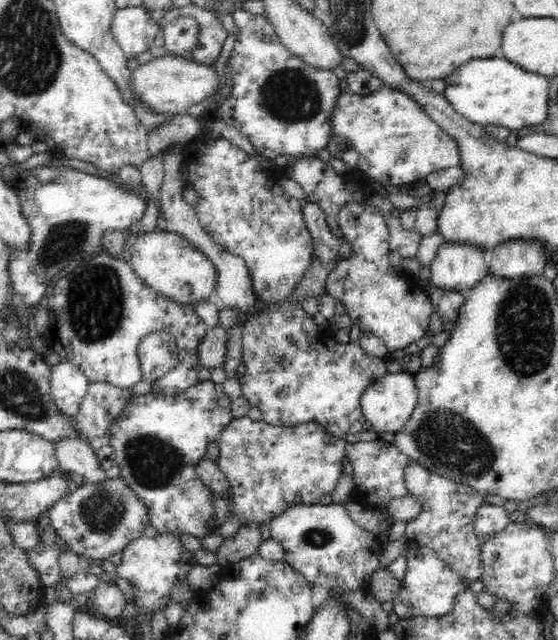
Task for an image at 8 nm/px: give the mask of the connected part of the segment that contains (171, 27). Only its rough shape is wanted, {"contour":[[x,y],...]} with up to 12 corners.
{"contour":[[178,17],[164,28],[172,56],[192,55],[199,27],[194,17]]}

